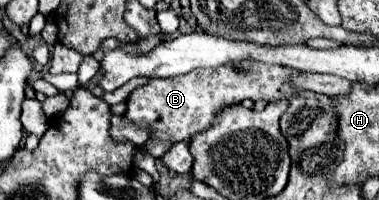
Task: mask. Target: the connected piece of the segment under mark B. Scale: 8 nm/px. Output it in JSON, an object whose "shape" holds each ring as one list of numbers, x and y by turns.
{"shape":[[243,60,239,64,229,62,219,68,197,68,185,76,149,78,145,86,135,88,127,96,125,118,141,128,149,128,149,138,163,142,183,142,189,140,189,136,209,128,213,118,225,106,239,104,245,98,275,102,295,96,297,90,289,86,291,74,295,74,295,70,285,66]]}

